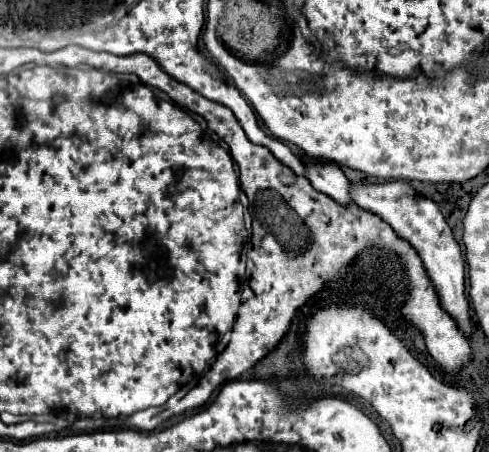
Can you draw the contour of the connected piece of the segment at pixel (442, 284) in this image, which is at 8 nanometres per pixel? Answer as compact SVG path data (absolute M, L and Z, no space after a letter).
M389 181L389 183L373 183L373 185L351 185L353 201L361 209L381 217L385 223L391 225L391 229L405 241L411 243L411 247L417 251L417 255L423 261L423 267L439 295L441 307L455 319L459 329L467 339L473 335L473 325L469 317L469 303L465 299L465 261L461 257L461 247L453 239L451 227L447 225L443 213L439 207L427 199L415 193L415 189L405 181Z

